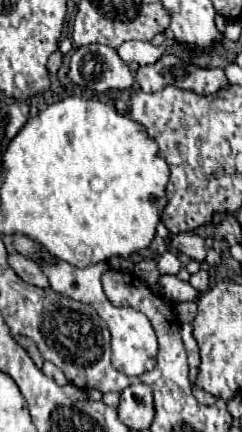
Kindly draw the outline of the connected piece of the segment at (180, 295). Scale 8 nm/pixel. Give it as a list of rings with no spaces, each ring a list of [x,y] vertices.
[[[161,275],[159,283],[161,283],[163,291],[165,291],[165,297],[169,301],[175,301],[175,303],[179,303],[179,301],[197,301],[199,295],[201,295],[189,283],[179,281],[175,275]]]

